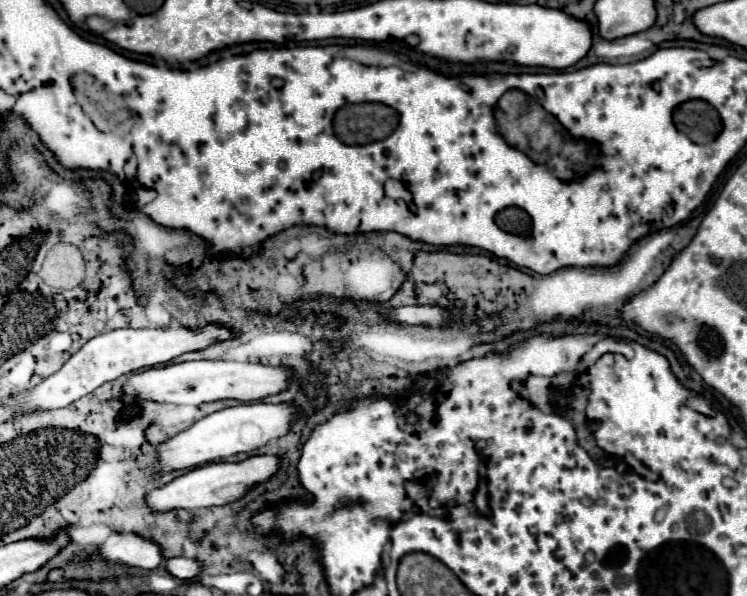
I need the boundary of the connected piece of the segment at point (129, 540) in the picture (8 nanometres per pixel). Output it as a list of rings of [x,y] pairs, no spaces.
[[[110,535],[98,549],[98,553],[114,563],[126,563],[142,569],[156,569],[162,561],[162,547],[158,543],[150,543],[150,539],[142,539],[142,535]]]

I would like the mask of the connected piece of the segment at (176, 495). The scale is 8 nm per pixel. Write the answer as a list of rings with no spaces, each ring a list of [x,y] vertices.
[[[254,455],[246,457],[238,463],[210,463],[204,467],[190,469],[182,477],[176,477],[172,483],[154,489],[148,493],[148,503],[154,511],[170,511],[170,509],[202,509],[212,505],[226,505],[234,503],[242,495],[246,495],[254,485],[270,481],[280,469],[282,457],[280,455]]]

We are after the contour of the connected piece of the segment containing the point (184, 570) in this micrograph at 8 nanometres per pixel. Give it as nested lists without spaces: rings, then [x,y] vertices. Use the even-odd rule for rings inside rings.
[[[190,557],[166,559],[164,565],[174,577],[180,577],[180,579],[196,579],[202,573],[202,563],[198,563],[198,559],[190,559]]]

